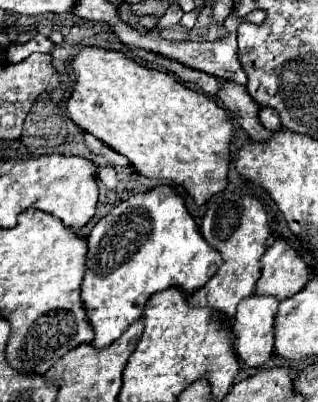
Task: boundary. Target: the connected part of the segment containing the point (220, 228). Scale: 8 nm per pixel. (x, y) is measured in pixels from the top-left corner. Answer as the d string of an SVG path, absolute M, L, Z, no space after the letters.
M222 193L208 203L200 227L204 239L220 251L222 265L204 287L196 289L196 293L190 295L190 303L208 305L216 309L224 319L232 319L238 303L254 293L256 281L260 277L260 257L264 255L270 237L266 207L254 195Z

